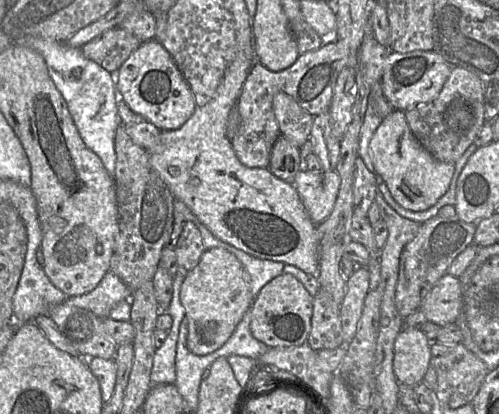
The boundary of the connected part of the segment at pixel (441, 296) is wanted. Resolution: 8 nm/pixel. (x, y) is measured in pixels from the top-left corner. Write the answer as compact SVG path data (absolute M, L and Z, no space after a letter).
M446 274L439 279L421 304L420 311L429 322L453 324L462 312L462 292L458 277Z

